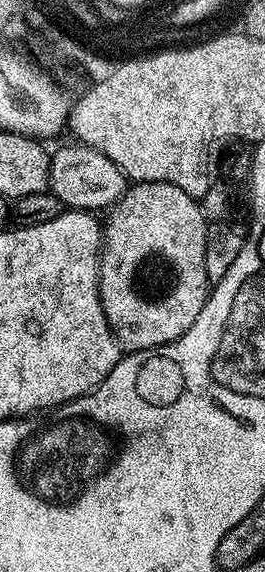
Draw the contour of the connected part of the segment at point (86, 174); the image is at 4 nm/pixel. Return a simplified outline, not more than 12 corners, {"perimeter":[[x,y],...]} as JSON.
{"perimeter":[[92,147],[54,148],[49,190],[67,209],[114,207],[127,176]]}

